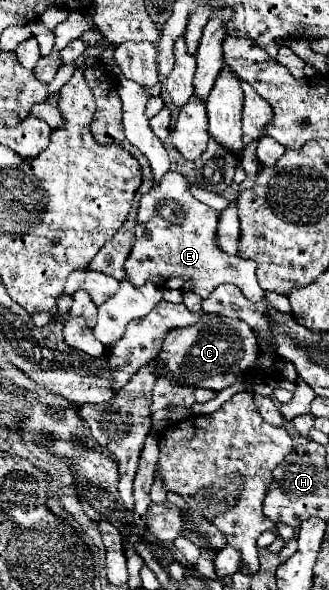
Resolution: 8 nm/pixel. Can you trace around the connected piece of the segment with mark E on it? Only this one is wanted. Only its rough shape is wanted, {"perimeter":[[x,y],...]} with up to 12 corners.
{"perimeter":[[179,172],[141,198],[135,286],[265,298],[255,262],[219,248],[219,212]]}

